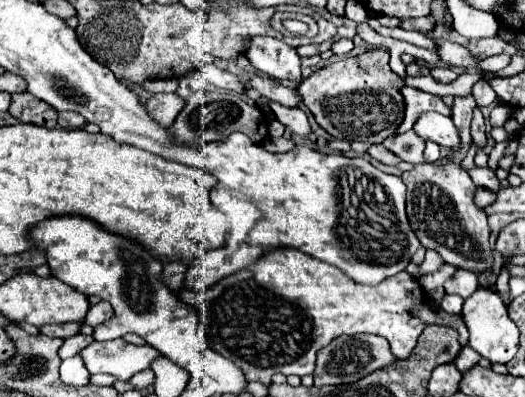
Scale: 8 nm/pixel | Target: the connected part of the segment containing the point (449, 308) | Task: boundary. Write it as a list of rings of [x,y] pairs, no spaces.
[[[445,296],[443,298],[443,302],[441,302],[441,308],[445,310],[445,312],[449,312],[449,314],[461,314],[461,308],[463,308],[463,302],[465,300],[461,300],[461,298],[457,298],[457,296]]]

